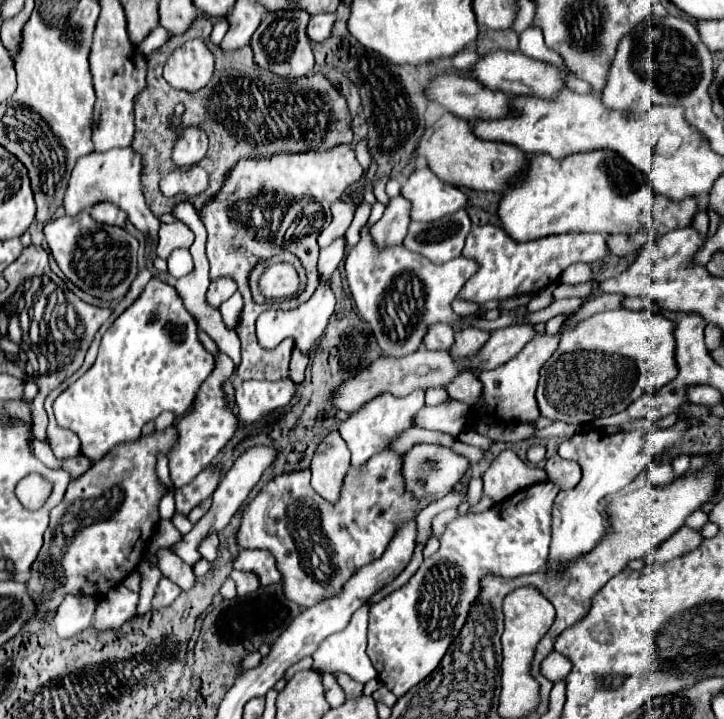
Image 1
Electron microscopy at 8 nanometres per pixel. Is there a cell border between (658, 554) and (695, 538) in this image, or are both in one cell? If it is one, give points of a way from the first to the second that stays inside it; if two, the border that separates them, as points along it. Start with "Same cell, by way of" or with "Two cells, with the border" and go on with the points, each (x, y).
Same cell, by way of (677, 542)

